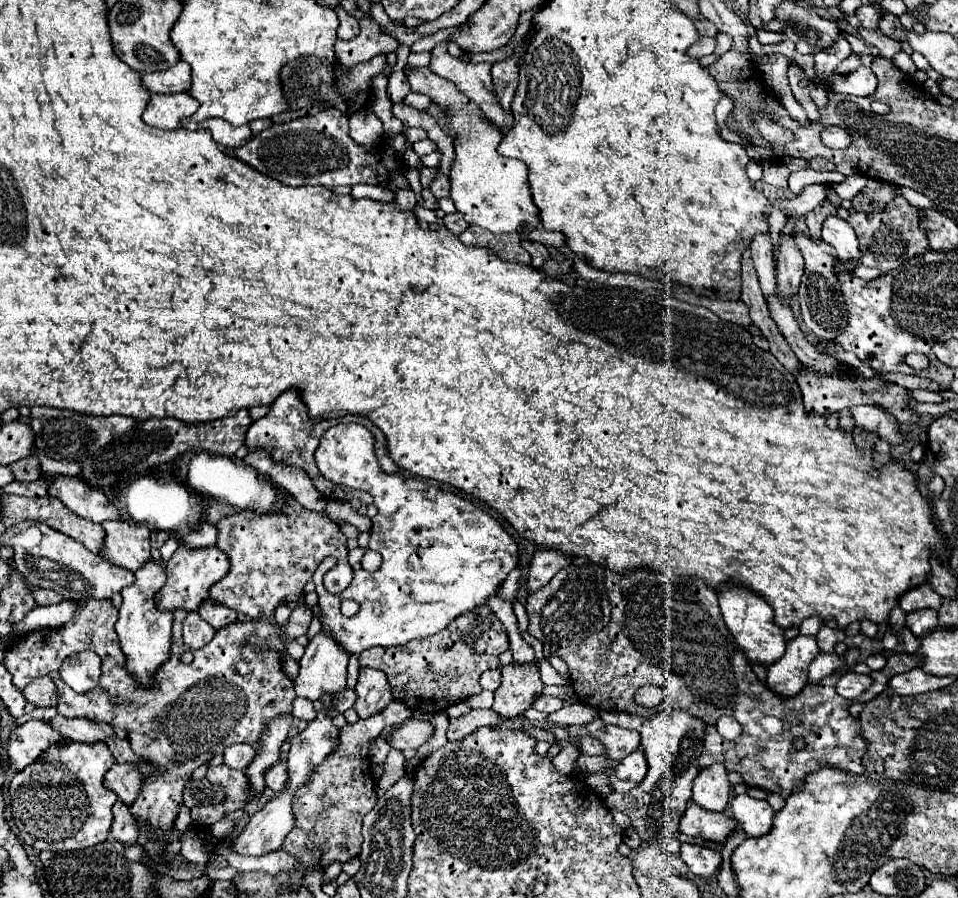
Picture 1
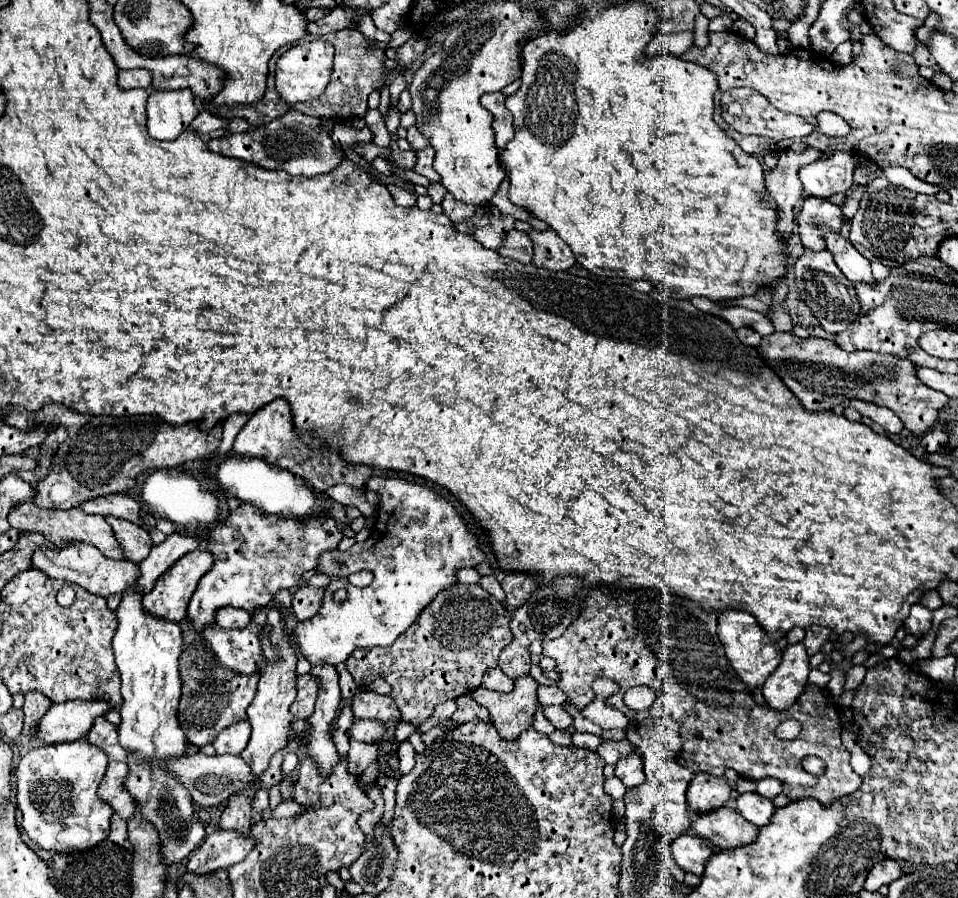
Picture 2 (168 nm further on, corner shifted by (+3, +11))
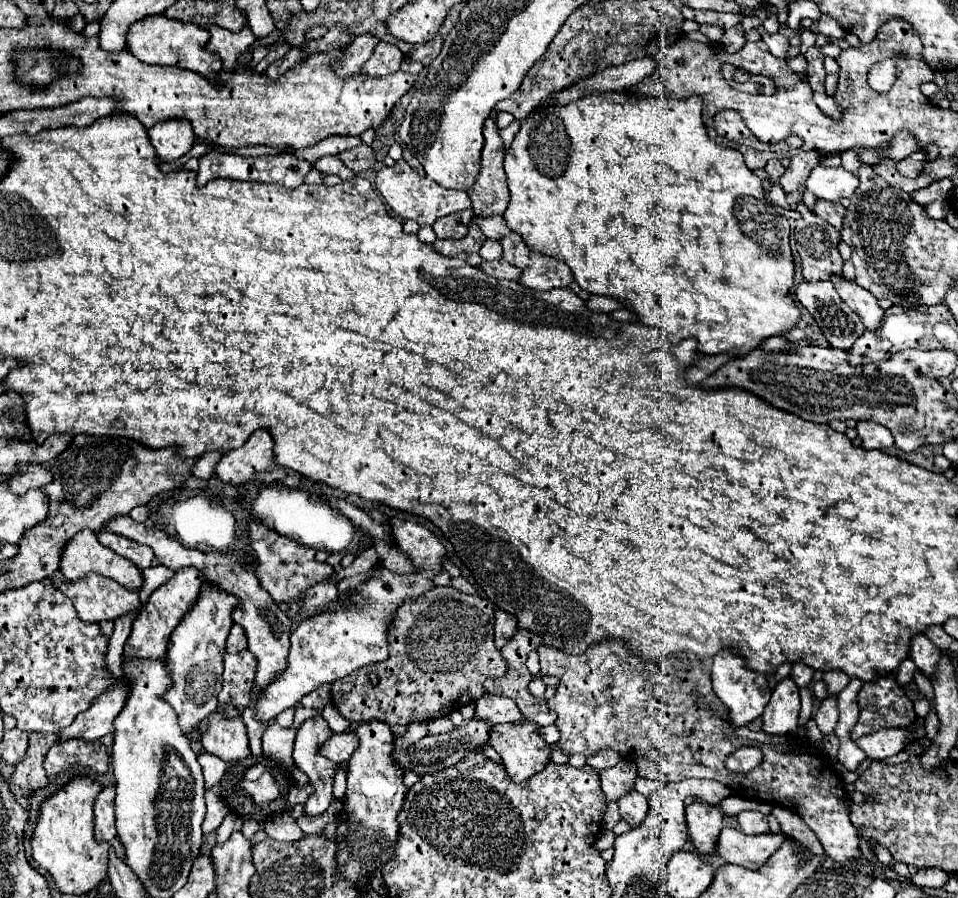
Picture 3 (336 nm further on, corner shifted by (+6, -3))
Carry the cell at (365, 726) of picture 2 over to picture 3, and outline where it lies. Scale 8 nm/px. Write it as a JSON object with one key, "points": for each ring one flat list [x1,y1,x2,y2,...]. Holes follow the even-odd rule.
{"points":[[343,732,343,734,333,734,325,746,321,746,321,754,333,762,347,762,351,754,357,750,359,740,355,738,353,732]]}

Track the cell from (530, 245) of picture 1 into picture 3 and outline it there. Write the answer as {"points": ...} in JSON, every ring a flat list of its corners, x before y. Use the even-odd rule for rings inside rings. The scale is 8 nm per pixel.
{"points":[[501,258,501,260,493,260,493,262,483,262,479,268,481,268,483,272,487,272,489,276,495,276,495,278,519,280,519,276,521,276,521,270,509,266,509,262,505,262,503,258]]}

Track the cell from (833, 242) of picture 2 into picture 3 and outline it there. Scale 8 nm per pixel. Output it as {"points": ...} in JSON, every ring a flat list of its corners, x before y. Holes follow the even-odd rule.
{"points":[[845,276,831,278,831,282,835,284,843,302,847,302,847,306,855,314,859,314,859,318,867,330,877,330,881,326,883,308,877,304,877,298,873,294,869,294,869,290,857,286,855,280,847,280]]}

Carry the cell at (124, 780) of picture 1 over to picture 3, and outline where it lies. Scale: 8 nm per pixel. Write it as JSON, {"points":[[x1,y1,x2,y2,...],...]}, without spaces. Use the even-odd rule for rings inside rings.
{"points":[[105,786,95,800,95,838,107,840,115,848,115,852,119,852,119,848,123,846,121,840,117,838,113,800,115,800,115,786]]}

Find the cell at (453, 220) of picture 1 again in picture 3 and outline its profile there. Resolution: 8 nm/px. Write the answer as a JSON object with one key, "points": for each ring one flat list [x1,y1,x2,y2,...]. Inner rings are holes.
{"points":[[461,210,457,214,449,214,445,218,439,218,433,224,433,230,437,238,463,238,467,234,467,226,473,218,473,210]]}

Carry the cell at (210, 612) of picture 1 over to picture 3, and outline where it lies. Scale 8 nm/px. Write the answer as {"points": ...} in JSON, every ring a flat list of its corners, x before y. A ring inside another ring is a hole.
{"points":[[233,624,231,628,231,634,227,638,227,652,241,652,247,648,247,636,245,636,245,630,237,624]]}

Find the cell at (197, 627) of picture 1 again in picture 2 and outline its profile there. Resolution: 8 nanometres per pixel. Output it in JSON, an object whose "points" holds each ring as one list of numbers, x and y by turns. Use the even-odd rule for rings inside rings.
{"points":[[252,622,244,630,224,630,214,624,208,632,204,632,204,636,208,636,220,664,238,674,254,674,256,668,264,664,264,656,260,656,258,632,260,628,256,630]]}

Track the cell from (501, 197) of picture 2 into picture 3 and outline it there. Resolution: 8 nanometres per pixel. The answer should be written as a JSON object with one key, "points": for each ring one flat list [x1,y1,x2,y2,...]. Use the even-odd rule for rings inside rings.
{"points":[[491,116,485,120,483,136,485,136,485,146,481,154,481,174,477,176,477,182,469,192,469,196,473,202,475,216,489,218,495,214,503,214,507,210,509,188,503,170,505,146,503,138,499,136,499,126]]}

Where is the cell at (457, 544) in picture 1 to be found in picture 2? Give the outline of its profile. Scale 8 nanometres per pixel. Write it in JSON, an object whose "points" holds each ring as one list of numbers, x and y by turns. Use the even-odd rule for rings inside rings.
{"points":[[368,478,366,488,380,494,372,536,346,552,332,550,320,558,318,570,338,578,328,584,318,614,294,628,298,650,312,666,338,666,356,648,394,644,432,602,432,596,456,582,456,570,474,568,486,560,460,514,434,490,400,478],[358,570,374,572,374,582,366,588,354,588,348,576],[338,588,348,592,342,602,334,600]]}

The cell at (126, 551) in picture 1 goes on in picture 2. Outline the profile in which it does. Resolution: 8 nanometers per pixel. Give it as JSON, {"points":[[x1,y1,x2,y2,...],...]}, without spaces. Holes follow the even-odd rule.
{"points":[[106,516,106,522,112,526,116,540,120,542,120,546,124,550,124,556,134,564,140,564,152,548,150,534,142,526,136,526,128,520,120,520,114,516]]}

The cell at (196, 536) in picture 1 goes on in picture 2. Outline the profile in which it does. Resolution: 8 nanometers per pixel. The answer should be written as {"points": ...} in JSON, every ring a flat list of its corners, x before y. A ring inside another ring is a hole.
{"points":[[178,532,170,534,160,546,154,546,152,552,148,554,146,560,140,562,140,570,142,570,142,576,136,584,136,590,140,594,148,594,156,580,170,570,172,564,176,564,186,552,192,552,196,550,198,546,202,544,200,538,192,538,192,536,180,536]]}

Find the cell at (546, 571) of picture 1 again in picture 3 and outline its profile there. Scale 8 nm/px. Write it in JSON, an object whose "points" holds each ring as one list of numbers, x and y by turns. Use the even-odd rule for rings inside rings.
{"points":[[495,608,495,644,497,648,503,648,507,640,515,634,517,630,517,620,513,614,505,614,505,610]]}

